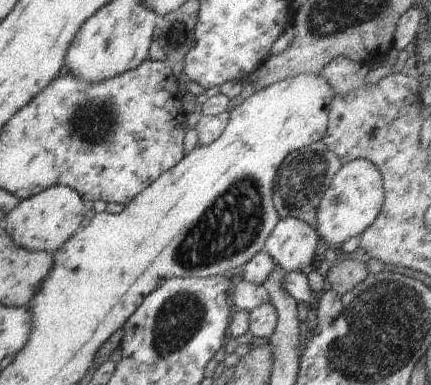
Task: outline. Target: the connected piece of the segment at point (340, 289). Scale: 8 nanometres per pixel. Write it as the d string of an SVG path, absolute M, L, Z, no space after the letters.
M350 257L335 261L328 270L327 280L331 289L341 296L363 282L368 274L370 273L366 264Z

